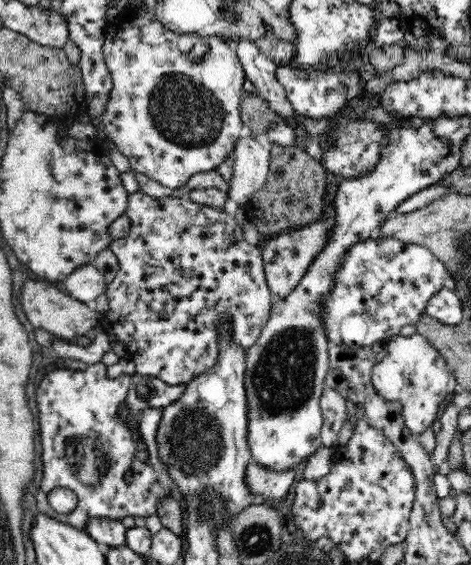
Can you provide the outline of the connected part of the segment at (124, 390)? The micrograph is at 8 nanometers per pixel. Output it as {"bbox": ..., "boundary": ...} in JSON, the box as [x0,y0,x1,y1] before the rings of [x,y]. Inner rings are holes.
{"bbox":[34,362,177,530],"boundary":[[[99,362],[81,371],[67,368],[51,370],[41,379],[35,392],[43,448],[43,476],[34,494],[38,512],[79,530],[86,530],[87,521],[91,518],[118,521],[131,515],[147,518],[156,512],[159,501],[171,497],[171,492],[177,487],[158,457],[156,438],[163,408],[145,408],[137,416],[126,415],[128,421],[120,419],[127,409],[132,378],[122,374],[109,379],[105,375],[106,367]],[[128,425],[136,425],[136,432],[149,452],[144,461],[135,455],[137,440],[133,439]],[[130,468],[134,469],[134,477],[131,483],[126,484],[123,475]],[[57,487],[67,488],[77,495],[78,503],[73,512],[61,514],[51,508],[49,492]]]}

